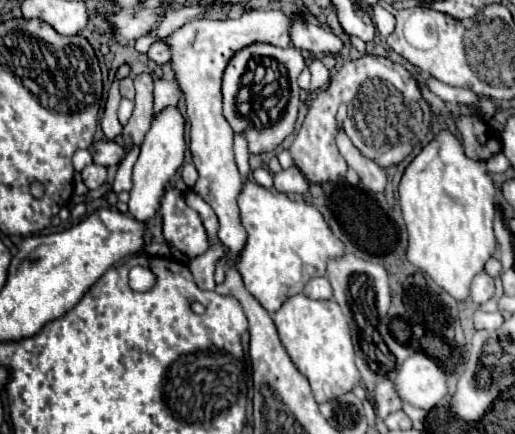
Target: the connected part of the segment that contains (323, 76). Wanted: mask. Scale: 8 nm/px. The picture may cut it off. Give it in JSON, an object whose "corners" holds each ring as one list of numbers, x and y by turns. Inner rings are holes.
{"corners":[[314,59,308,69,312,73,312,89,322,89,330,79,330,71,322,65,320,59]]}

